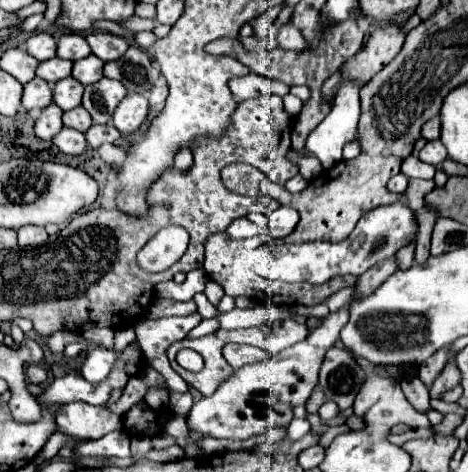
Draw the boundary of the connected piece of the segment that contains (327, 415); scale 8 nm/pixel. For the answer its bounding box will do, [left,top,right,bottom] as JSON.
[320,400,350,420]

